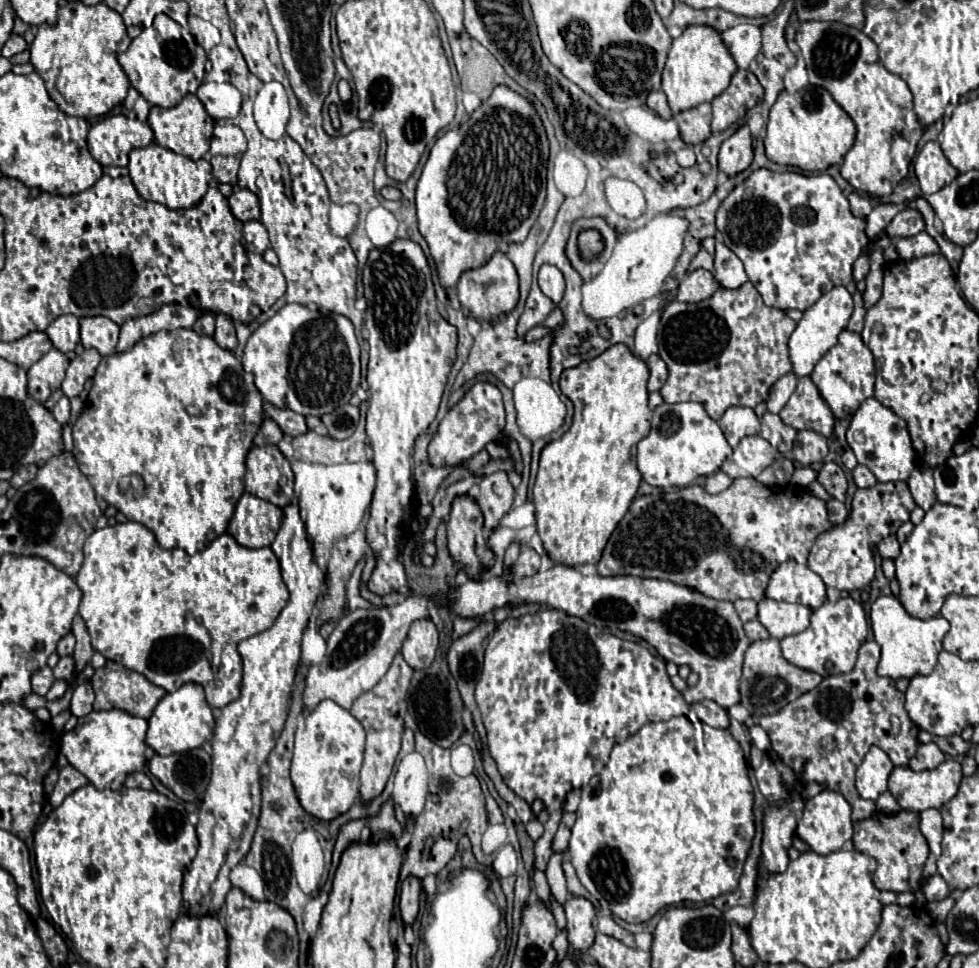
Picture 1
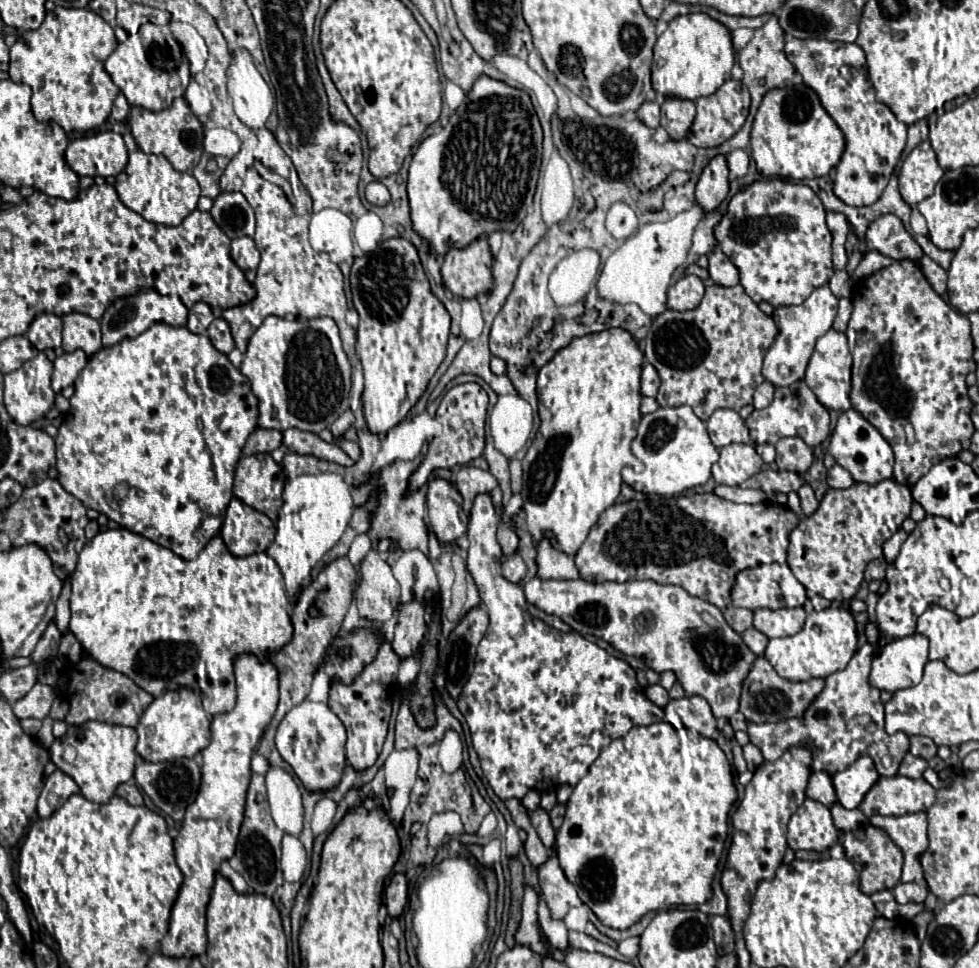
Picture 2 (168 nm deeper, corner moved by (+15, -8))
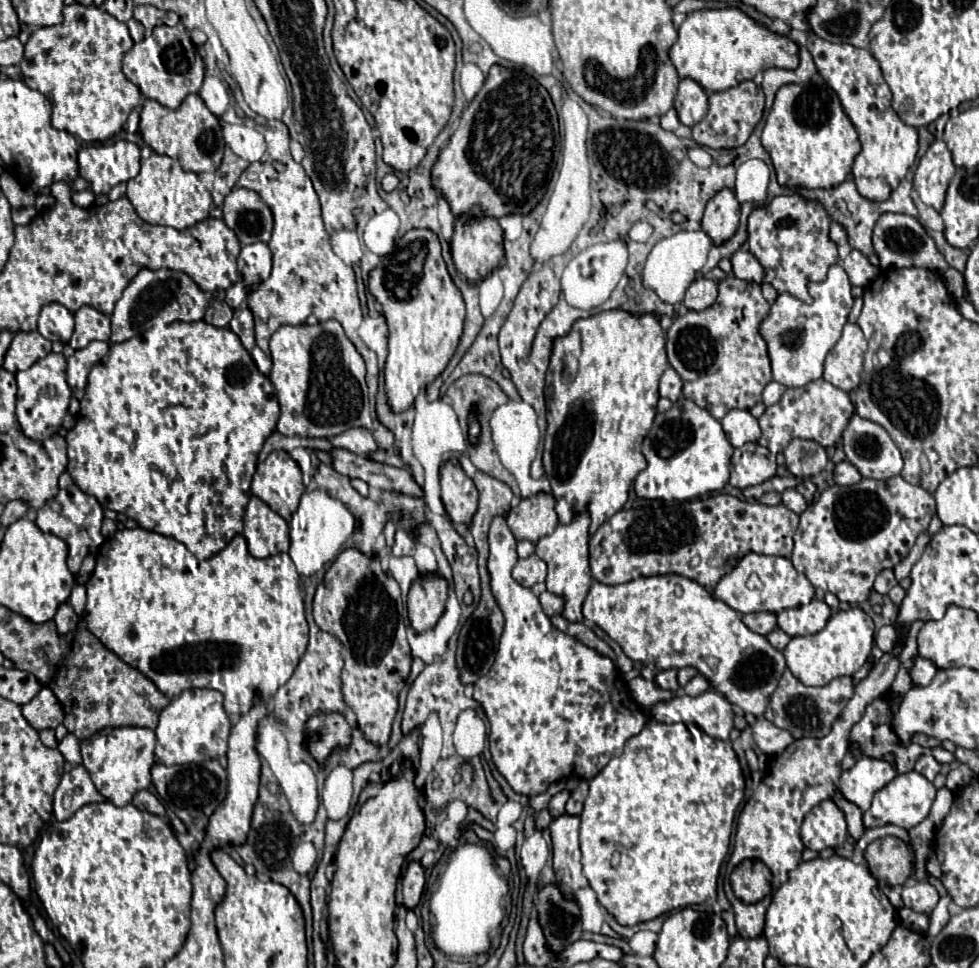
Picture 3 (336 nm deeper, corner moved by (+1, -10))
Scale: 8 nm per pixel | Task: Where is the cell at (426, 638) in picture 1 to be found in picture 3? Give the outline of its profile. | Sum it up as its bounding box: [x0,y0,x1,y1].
[407,572,447,634]

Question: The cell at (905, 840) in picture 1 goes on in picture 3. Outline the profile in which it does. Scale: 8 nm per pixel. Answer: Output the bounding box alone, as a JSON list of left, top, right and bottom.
[865,836,913,886]

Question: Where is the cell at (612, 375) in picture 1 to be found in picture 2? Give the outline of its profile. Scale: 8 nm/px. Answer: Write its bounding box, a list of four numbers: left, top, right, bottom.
[521,328,643,556]

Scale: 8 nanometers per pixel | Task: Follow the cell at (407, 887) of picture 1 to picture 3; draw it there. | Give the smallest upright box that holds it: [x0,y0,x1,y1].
[401,862,425,908]

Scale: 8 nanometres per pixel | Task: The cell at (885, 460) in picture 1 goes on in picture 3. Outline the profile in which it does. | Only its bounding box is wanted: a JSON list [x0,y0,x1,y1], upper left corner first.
[843,414,903,480]

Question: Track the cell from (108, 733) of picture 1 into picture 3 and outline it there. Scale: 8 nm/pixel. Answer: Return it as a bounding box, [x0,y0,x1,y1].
[81,726,155,806]

